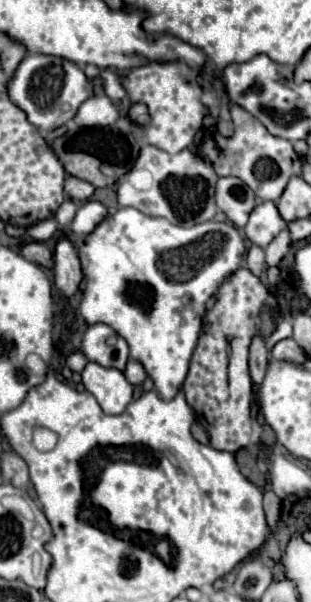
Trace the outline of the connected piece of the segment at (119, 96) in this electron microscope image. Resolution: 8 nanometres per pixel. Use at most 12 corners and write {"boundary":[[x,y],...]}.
{"boundary":[[102,71],[104,93],[114,103],[124,101],[126,91],[118,75]]}

